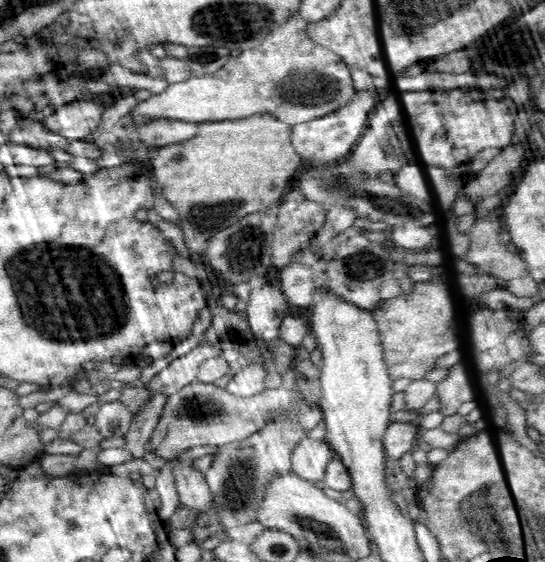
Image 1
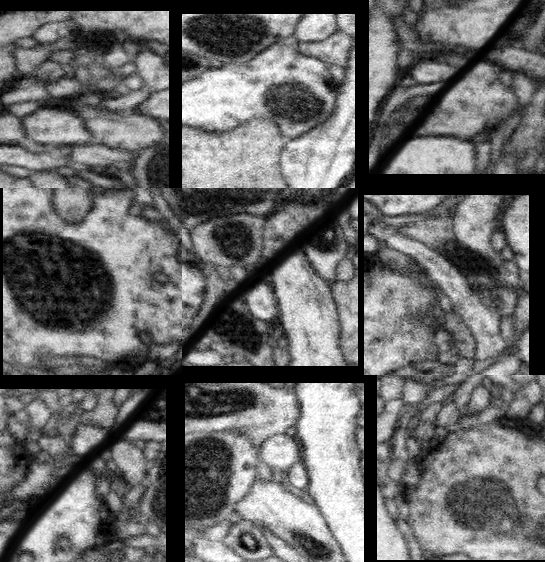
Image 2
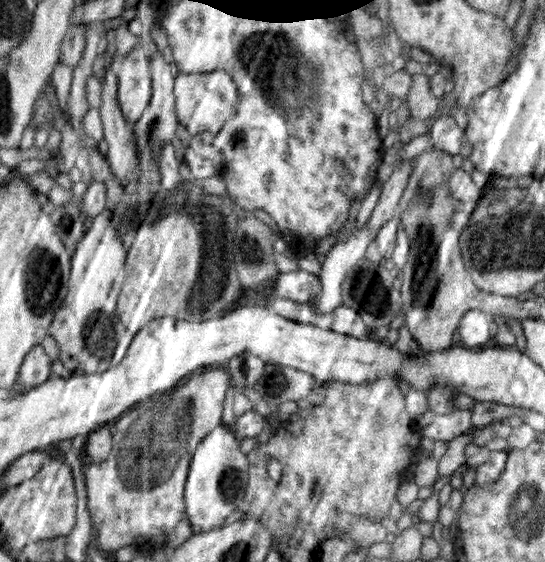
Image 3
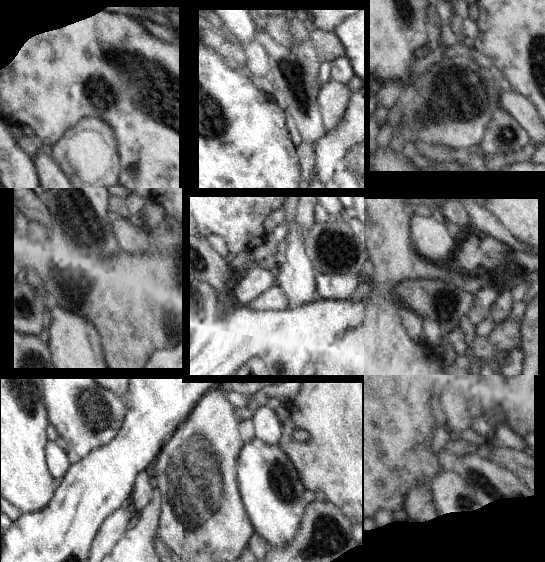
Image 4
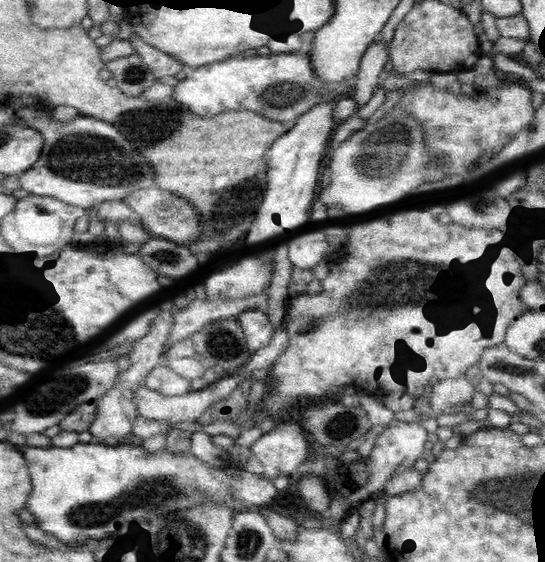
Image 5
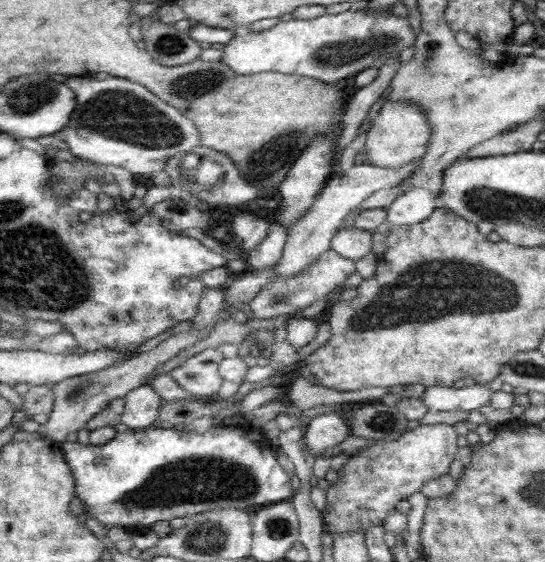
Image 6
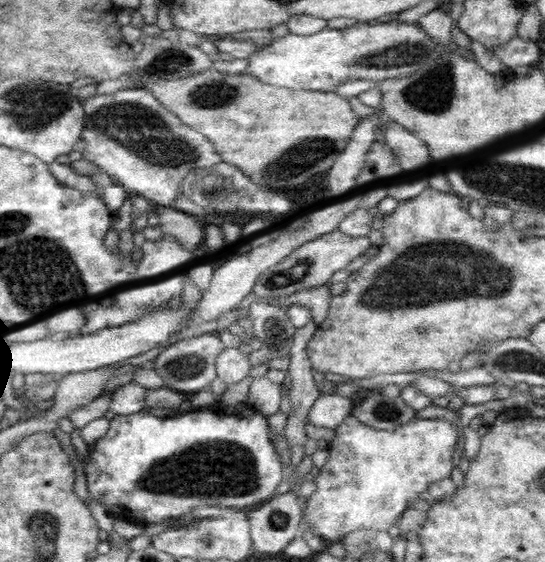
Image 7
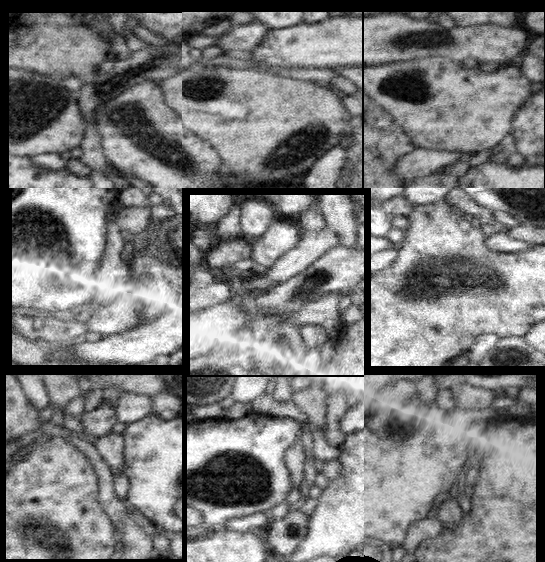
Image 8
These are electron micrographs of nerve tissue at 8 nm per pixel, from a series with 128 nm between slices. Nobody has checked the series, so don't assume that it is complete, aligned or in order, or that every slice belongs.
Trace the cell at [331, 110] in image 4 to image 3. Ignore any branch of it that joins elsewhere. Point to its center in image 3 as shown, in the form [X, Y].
[437, 290]

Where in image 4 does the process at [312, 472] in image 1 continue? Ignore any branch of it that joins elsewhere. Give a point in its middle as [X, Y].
[431, 237]

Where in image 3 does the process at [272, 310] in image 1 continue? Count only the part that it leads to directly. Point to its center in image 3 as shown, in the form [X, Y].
[301, 287]

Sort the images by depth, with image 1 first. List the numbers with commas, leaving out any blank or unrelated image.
1, 2, 3, 4, 5, 6, 7, 8

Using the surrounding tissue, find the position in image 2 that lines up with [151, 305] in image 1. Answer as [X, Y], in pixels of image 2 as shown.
[149, 305]

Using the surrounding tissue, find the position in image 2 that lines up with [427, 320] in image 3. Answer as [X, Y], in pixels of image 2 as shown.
[277, 402]

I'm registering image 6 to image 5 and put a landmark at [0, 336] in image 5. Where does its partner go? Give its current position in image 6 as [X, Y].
[21, 289]

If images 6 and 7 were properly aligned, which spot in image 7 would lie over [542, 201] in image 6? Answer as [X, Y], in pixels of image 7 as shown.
[529, 175]

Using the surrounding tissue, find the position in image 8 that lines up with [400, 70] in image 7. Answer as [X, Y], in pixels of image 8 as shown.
[383, 60]

